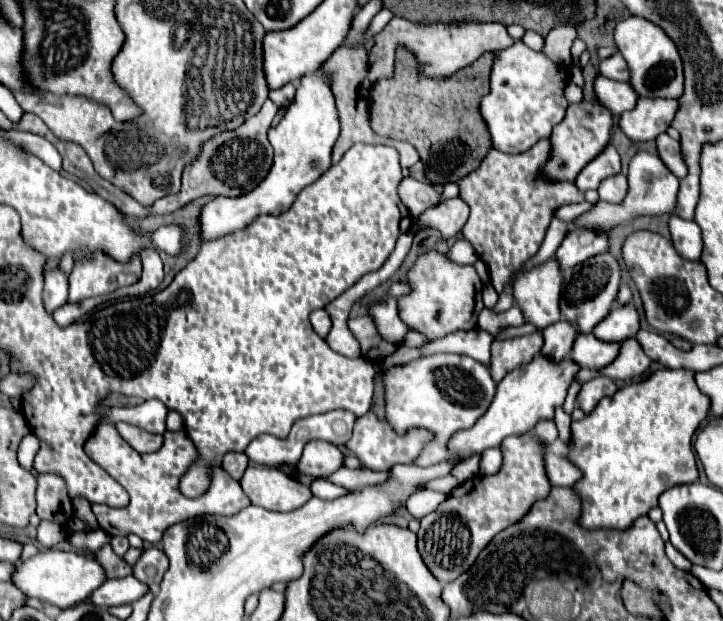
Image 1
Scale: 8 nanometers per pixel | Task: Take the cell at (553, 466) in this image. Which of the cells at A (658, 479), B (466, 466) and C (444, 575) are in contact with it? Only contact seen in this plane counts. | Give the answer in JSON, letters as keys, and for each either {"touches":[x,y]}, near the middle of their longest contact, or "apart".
{"A":{"touches":[576,467]},"B":"apart","C":{"touches":[545,469]}}

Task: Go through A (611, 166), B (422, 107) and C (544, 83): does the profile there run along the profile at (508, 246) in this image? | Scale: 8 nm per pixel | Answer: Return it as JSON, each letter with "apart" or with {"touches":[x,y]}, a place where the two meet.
{"A":{"touches":[578,186]},"B":{"touches":[477,167]},"C":{"touches":[521,151]}}

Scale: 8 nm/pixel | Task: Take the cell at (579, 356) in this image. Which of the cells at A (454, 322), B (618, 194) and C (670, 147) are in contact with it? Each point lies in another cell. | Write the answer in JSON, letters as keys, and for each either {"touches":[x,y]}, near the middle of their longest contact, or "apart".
{"A":"apart","B":"apart","C":"apart"}

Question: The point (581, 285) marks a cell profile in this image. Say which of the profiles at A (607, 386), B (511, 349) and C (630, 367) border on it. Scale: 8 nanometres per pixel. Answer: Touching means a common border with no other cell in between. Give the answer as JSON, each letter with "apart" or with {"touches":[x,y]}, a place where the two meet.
{"A":"apart","B":"apart","C":"apart"}

